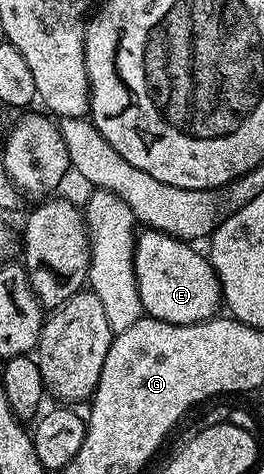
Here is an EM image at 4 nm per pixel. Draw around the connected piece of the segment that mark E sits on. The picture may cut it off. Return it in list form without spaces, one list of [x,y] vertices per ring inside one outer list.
[[[142,229],[136,235],[134,244],[135,280],[138,281],[139,299],[144,313],[150,318],[158,318],[176,326],[186,326],[196,322],[207,322],[222,309],[221,285],[213,266],[204,253],[197,251],[196,245],[181,242],[158,230]]]

